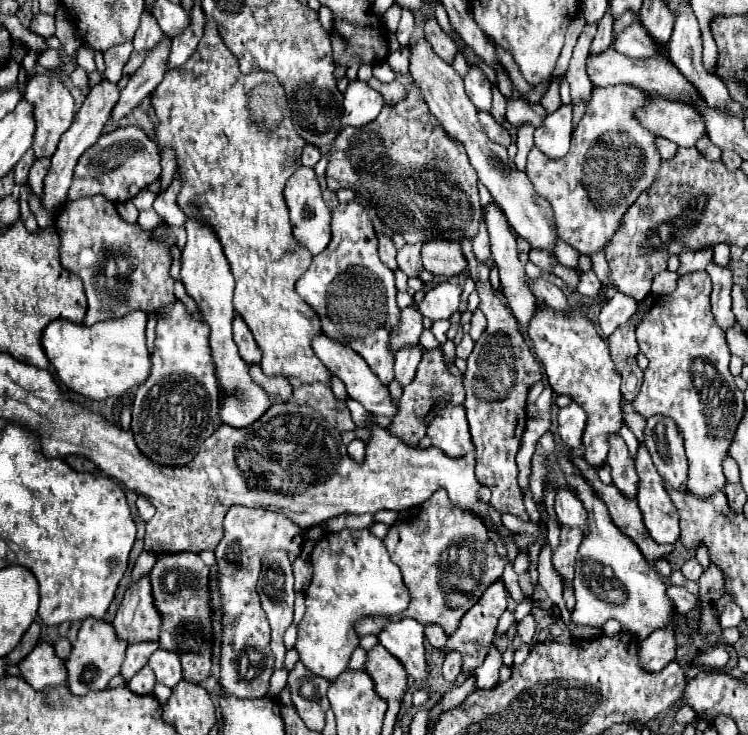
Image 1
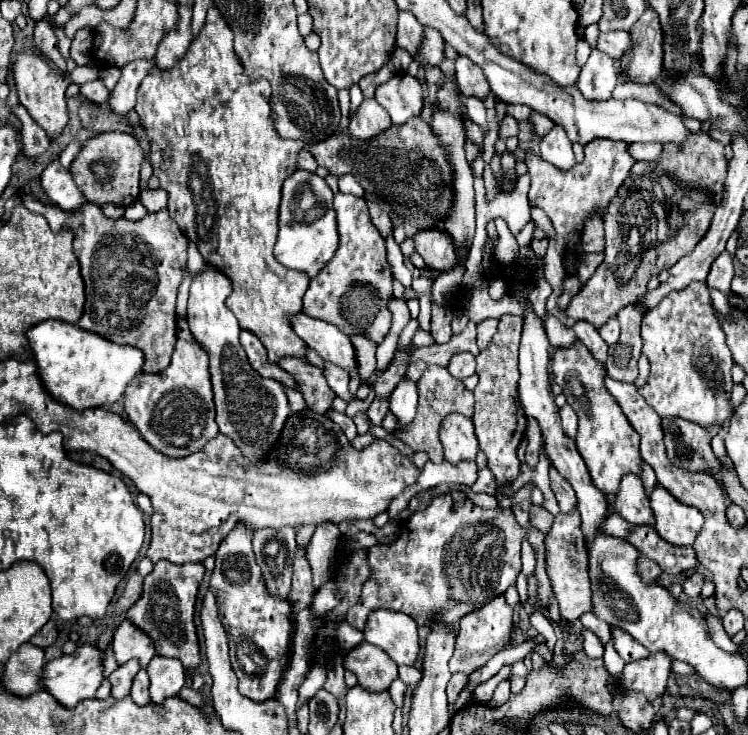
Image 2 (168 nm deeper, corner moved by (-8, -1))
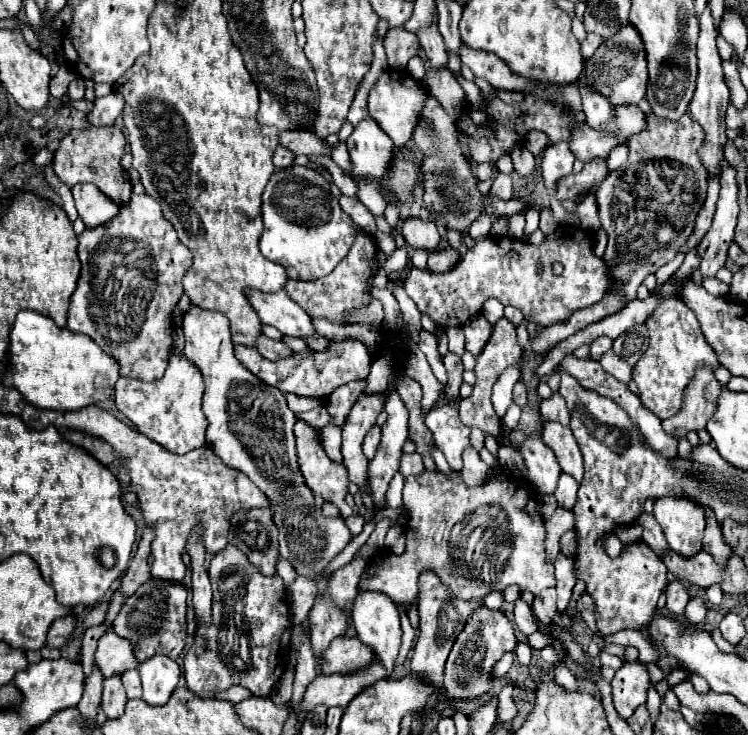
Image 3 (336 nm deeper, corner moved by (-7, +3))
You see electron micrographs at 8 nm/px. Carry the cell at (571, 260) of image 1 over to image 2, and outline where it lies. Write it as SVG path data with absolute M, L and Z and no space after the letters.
M531 206L531 220L533 220L541 230L545 230L547 236L553 236L553 224L551 224L551 220L547 218L547 214L545 214L541 208Z

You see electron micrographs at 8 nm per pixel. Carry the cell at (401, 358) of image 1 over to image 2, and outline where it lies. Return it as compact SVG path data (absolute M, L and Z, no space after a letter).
M401 380L389 398L389 410L397 418L399 430L413 422L417 406L417 384L411 380Z

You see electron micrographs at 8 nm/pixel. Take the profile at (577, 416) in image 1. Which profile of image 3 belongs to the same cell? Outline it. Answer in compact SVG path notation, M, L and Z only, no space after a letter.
M554 394L552 398L548 400L542 400L540 402L540 416L542 418L548 418L548 420L554 420L554 422L560 422L564 426L570 424L570 412L566 408L566 402L560 394Z

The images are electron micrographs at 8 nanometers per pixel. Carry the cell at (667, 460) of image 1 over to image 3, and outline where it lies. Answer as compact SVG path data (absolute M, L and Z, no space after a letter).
M700 370L700 374L696 374L696 382L688 386L684 410L662 422L664 432L680 440L686 438L690 430L706 428L708 418L712 418L712 414L716 412L718 396L724 388L726 386L720 386L720 382L714 378L714 374L710 374L710 370Z

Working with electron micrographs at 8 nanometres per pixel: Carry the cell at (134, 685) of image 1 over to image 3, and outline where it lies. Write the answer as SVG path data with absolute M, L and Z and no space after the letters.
M138 670L122 672L122 682L124 682L128 698L142 698L142 682L140 682Z

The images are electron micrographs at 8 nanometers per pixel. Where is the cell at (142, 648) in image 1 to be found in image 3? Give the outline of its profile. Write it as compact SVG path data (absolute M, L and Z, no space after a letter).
M114 674L112 678L104 680L104 692L102 692L102 708L108 718L118 718L124 714L126 706L126 690L122 686L122 674Z

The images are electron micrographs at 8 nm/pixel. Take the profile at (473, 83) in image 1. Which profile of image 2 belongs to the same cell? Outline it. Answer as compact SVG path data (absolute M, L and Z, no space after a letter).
M459 56L455 60L455 80L457 80L465 98L467 96L477 96L477 98L483 100L489 94L489 84L485 82L485 76L465 56Z

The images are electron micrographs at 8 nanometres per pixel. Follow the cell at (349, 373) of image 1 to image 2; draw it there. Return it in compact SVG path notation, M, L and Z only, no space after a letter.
M299 312L293 318L289 318L289 324L293 326L295 334L309 346L313 348L323 360L333 362L347 372L355 370L355 350L349 342L349 336L341 334L337 326L327 324L323 320L309 318L307 314Z

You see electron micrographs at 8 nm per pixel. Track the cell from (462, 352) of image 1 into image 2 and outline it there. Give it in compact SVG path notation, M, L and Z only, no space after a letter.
M469 352L455 354L447 368L449 368L449 374L453 374L453 378L463 380L463 378L475 374L475 356L469 354Z

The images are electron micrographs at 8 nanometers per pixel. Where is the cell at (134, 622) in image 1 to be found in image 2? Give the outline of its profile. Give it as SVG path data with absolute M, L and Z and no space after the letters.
M125 620L113 636L113 654L119 666L129 662L131 658L137 658L139 666L145 668L155 656L155 646L151 644L147 634L143 634L129 620Z

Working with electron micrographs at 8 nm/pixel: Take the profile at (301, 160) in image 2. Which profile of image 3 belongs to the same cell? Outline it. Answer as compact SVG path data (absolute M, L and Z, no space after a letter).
M278 146L276 152L274 152L274 166L276 168L286 168L286 166L292 166L294 164L294 152L286 150L284 146Z

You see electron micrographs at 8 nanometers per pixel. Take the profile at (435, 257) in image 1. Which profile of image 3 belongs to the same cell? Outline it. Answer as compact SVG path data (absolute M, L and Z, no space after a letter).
M408 218L402 226L404 240L414 248L414 250L424 250L424 252L436 252L440 250L442 236L432 220L420 220L420 218Z

